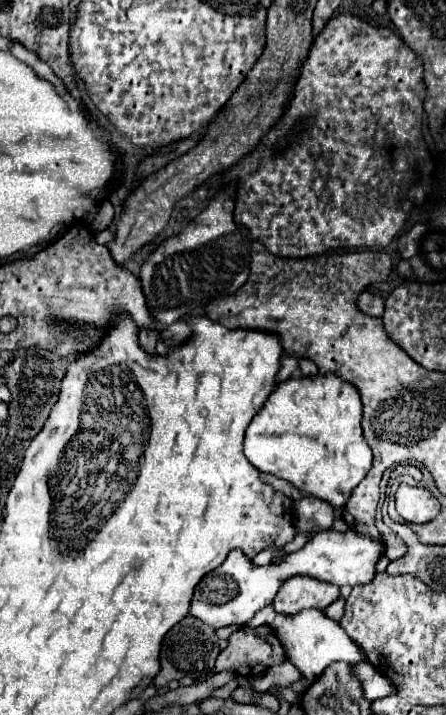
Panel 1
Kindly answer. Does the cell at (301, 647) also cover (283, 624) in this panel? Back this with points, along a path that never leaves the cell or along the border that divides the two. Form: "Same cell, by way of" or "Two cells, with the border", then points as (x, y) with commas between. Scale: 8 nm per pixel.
Same cell, by way of (292, 636)

